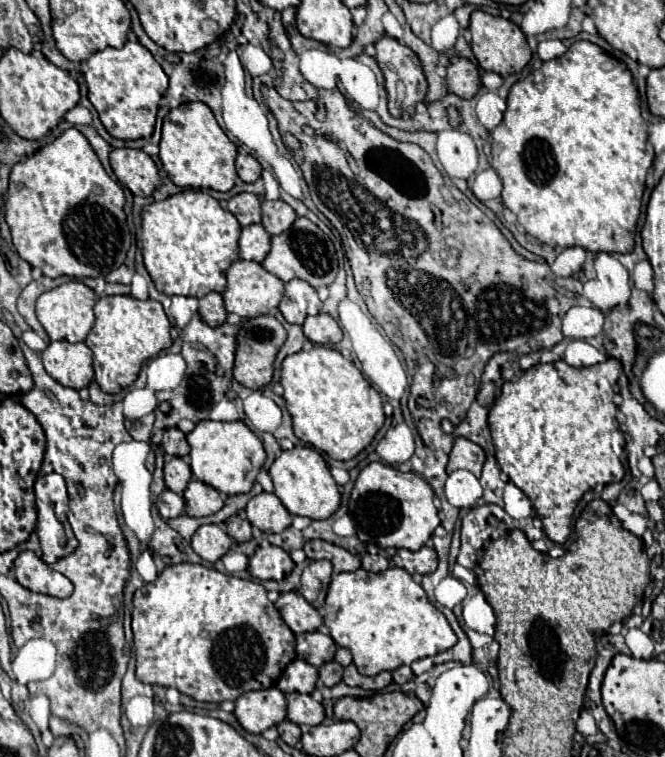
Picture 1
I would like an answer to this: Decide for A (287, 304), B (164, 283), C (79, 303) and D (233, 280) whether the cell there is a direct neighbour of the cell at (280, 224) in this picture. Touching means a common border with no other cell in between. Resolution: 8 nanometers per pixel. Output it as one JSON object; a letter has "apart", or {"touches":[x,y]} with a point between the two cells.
{"A":"apart","B":"apart","C":"apart","D":"apart"}

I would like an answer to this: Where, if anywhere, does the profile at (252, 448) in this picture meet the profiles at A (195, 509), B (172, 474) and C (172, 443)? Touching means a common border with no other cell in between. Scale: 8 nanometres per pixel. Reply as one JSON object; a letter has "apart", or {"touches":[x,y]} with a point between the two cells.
{"A":{"touches":[210,485]},"B":{"touches":[191,469]},"C":{"touches":[188,445]}}

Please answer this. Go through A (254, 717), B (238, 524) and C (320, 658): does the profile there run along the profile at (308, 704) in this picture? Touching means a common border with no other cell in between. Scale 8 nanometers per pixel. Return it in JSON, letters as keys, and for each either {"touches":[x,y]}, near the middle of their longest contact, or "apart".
{"A":{"touches":[287,705]},"B":"apart","C":"apart"}

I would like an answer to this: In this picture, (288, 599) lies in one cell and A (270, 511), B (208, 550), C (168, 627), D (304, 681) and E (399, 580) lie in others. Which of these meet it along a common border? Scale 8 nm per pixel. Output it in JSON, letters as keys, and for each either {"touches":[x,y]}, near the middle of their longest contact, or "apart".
{"A":"apart","B":"apart","C":{"touches":[283,619]},"D":"apart","E":{"touches":[322,618]}}

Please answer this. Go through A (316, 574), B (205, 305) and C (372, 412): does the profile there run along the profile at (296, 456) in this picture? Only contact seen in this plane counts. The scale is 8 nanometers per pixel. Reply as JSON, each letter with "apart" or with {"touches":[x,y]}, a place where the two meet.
{"A":"apart","B":"apart","C":{"touches":[317,450]}}

